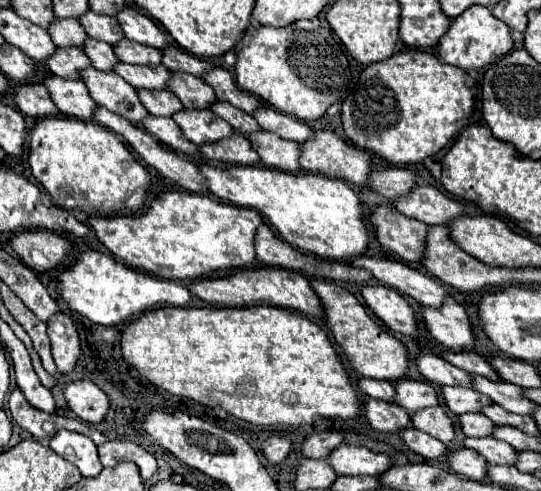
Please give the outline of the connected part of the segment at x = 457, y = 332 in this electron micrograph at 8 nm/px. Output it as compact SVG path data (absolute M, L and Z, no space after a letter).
M454 298L444 300L440 308L422 306L422 320L430 336L448 350L474 346L474 332L470 328L466 310Z

